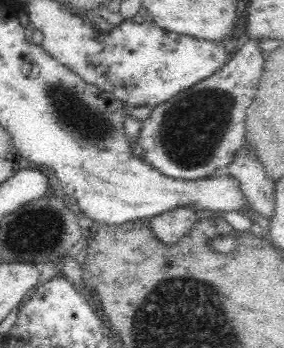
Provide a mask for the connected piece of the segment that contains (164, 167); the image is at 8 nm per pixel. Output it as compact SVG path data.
M250 40L231 51L228 61L212 76L181 90L167 101L155 106L146 120L141 122L137 143L144 151L143 160L164 176L176 180L196 180L214 177L226 167L245 144L245 112L252 104L257 86L264 72L265 58L260 42Z

